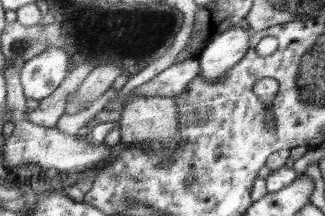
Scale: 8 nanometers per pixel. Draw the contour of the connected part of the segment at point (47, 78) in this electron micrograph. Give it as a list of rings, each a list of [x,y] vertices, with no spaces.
[[[48,46],[30,58],[20,70],[20,81],[27,98],[46,99],[67,77],[70,57],[64,48]]]

